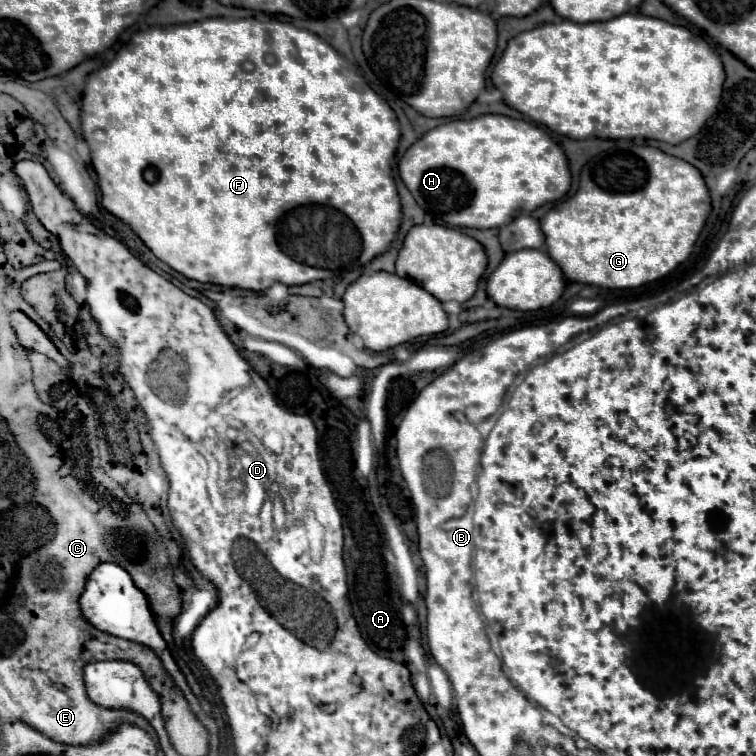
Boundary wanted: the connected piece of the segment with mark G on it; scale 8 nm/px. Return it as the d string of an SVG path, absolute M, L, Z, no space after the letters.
M625 142L619 150L601 154L601 156L589 160L583 166L581 180L579 180L579 190L571 198L567 198L561 204L557 204L553 210L549 210L541 218L541 230L545 234L547 254L557 262L557 266L561 266L561 270L563 270L567 281L595 284L599 288L639 288L643 284L649 284L649 282L655 282L655 280L667 276L681 262L685 262L689 258L689 254L691 254L691 250L695 246L695 240L699 238L699 232L703 230L703 226L707 222L709 212L711 212L711 196L709 196L709 190L705 186L705 180L703 180L701 172L695 166L691 166L689 162L685 162L681 158L675 158L675 156L669 156L669 154L661 152L659 148L653 148L653 146L635 146L635 144Z

